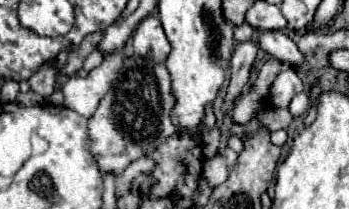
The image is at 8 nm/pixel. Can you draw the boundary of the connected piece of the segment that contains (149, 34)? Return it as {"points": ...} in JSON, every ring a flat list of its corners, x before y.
{"points":[[146,17,132,35,132,47,138,57,150,57,156,63,166,63,170,53,170,43,164,35,162,23,158,17]]}

